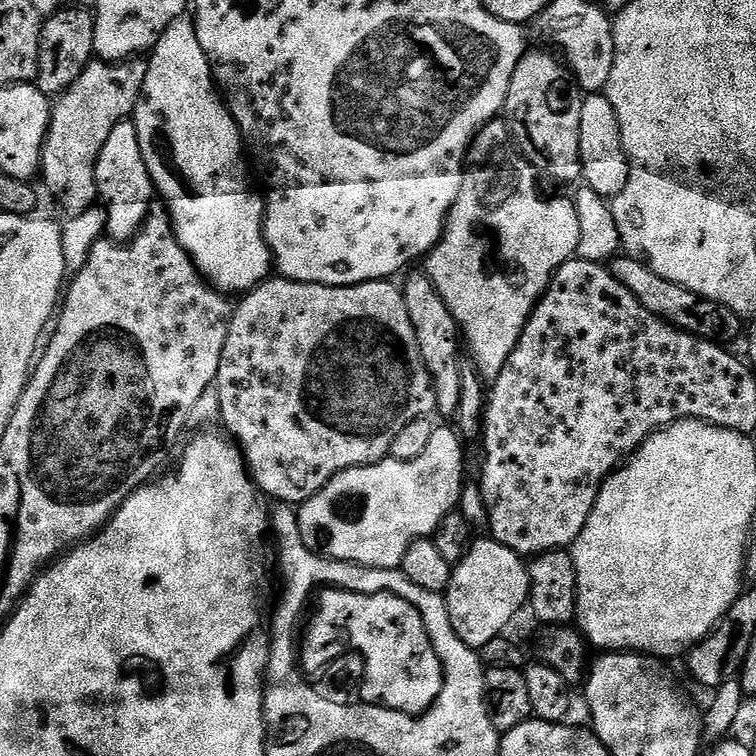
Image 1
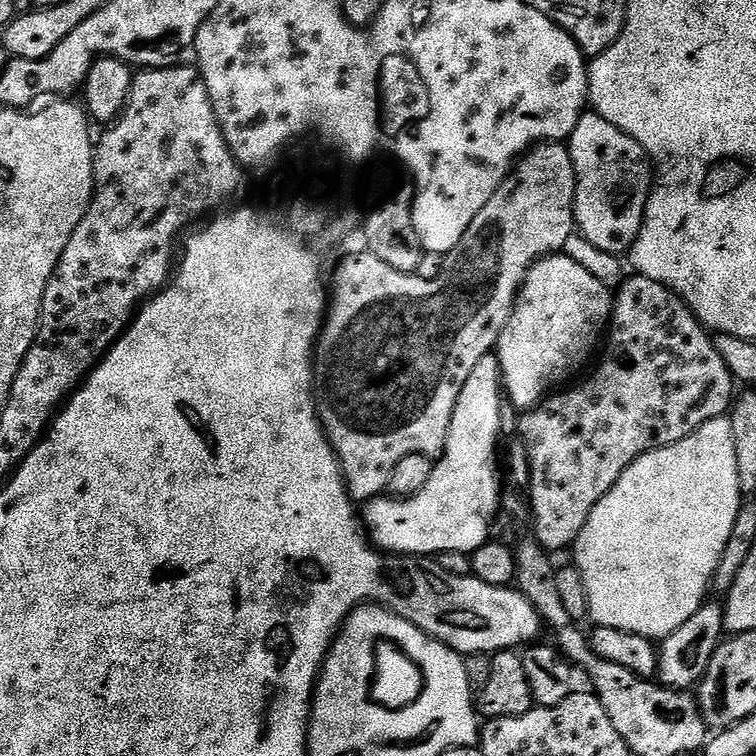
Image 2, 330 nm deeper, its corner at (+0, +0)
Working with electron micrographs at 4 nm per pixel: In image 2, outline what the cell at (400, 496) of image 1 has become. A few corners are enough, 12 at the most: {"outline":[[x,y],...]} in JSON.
{"outline":[[500,358],[474,366],[430,482],[373,498],[388,554],[478,550],[501,507]]}

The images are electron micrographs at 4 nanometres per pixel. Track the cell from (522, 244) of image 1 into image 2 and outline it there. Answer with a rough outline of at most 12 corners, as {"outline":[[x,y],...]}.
{"outline":[[586,265],[528,269],[494,349],[535,408],[591,358],[614,296]]}

